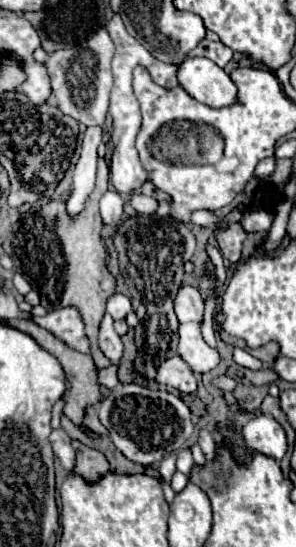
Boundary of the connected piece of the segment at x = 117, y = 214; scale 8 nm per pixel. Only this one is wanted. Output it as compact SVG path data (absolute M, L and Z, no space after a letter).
M110 189L102 195L100 199L100 215L102 215L102 221L106 225L118 225L120 223L120 217L122 217L122 205L124 205L124 199L120 197L118 191Z

